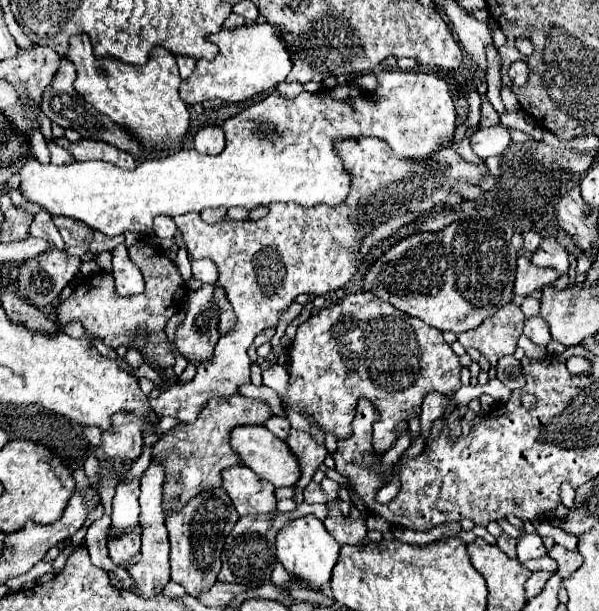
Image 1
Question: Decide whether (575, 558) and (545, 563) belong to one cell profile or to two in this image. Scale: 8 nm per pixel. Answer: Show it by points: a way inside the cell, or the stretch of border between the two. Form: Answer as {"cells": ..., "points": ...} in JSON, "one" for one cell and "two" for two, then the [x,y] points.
{"cells":"two","points":[[548,554],[556,561],[556,564],[558,565],[556,574]]}

